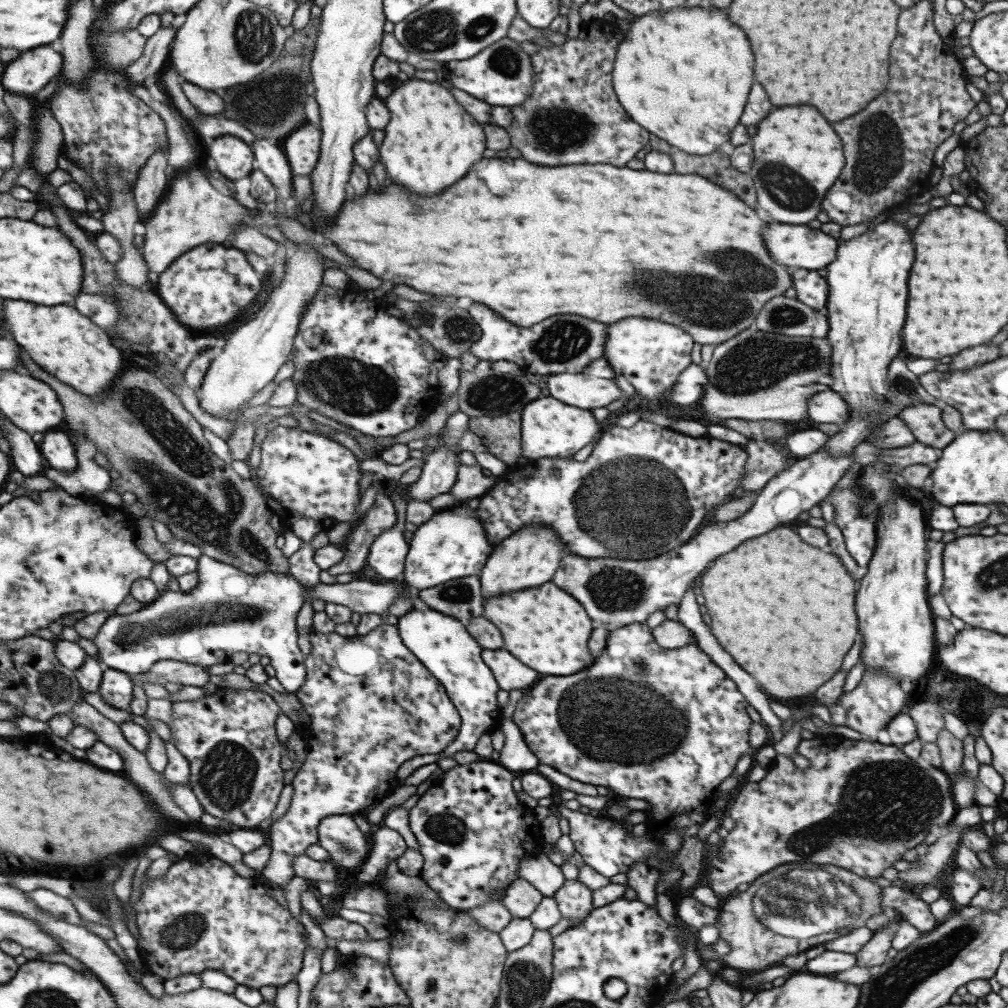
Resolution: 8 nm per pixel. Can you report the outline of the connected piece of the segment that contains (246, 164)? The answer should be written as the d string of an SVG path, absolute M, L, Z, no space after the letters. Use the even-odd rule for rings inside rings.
M223 135L203 144L203 152L207 152L205 156L211 156L215 160L217 172L221 172L225 178L239 180L253 170L251 148L239 138Z

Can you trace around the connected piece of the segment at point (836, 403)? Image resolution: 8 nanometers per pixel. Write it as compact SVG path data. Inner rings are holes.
M831 389L815 392L806 400L807 419L817 423L843 423L850 418L846 402Z

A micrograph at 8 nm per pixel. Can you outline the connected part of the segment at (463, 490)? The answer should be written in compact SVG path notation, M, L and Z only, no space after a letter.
M477 463L473 466L459 464L455 482L448 493L459 503L485 494L498 481L498 475L485 476L481 473L481 469L482 467Z

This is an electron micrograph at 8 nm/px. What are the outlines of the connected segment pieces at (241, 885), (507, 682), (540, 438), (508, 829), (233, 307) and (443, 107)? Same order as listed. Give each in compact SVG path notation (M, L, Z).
M207 853L174 860L159 878L148 880L144 876L141 896L133 908L141 935L137 948L143 968L163 980L211 969L226 974L237 985L258 989L267 985L283 986L293 981L301 968L305 948L302 924L267 895L258 879L237 875L227 863Z
M482 649L480 656L501 690L523 690L537 680L537 672L525 668L525 664L521 664L505 650Z
M545 396L537 398L531 404L525 404L520 414L520 436L522 456L532 460L537 458L568 458L589 444L597 434L599 426L591 412L581 408L565 406L559 400Z
M489 759L463 765L456 764L451 769L447 769L435 784L431 784L424 794L418 798L417 803L408 810L407 824L409 825L411 834L413 834L417 841L419 852L423 857L419 876L421 876L421 880L431 890L438 894L443 903L451 909L462 911L473 908L475 905L485 901L499 900L504 895L504 890L508 887L508 884L518 877L517 865L520 860L541 853L541 848L543 848L545 842L540 835L540 823L535 819L532 810L528 810L520 805L511 788L511 780L513 780L513 774L511 774L510 770L503 768L497 762L491 762Z
M204 242L196 248L188 249L187 252L172 260L163 272L156 274L153 292L181 324L187 324L193 328L211 328L211 326L219 326L235 318L237 312L255 298L260 286L260 277L247 262L243 251L231 246Z
M409 79L394 88L383 102L389 118L382 130L382 143L378 145L378 160L383 162L391 182L409 192L431 196L441 192L443 186L457 182L467 174L471 164L481 160L485 148L481 126L465 114L449 90L439 83Z

